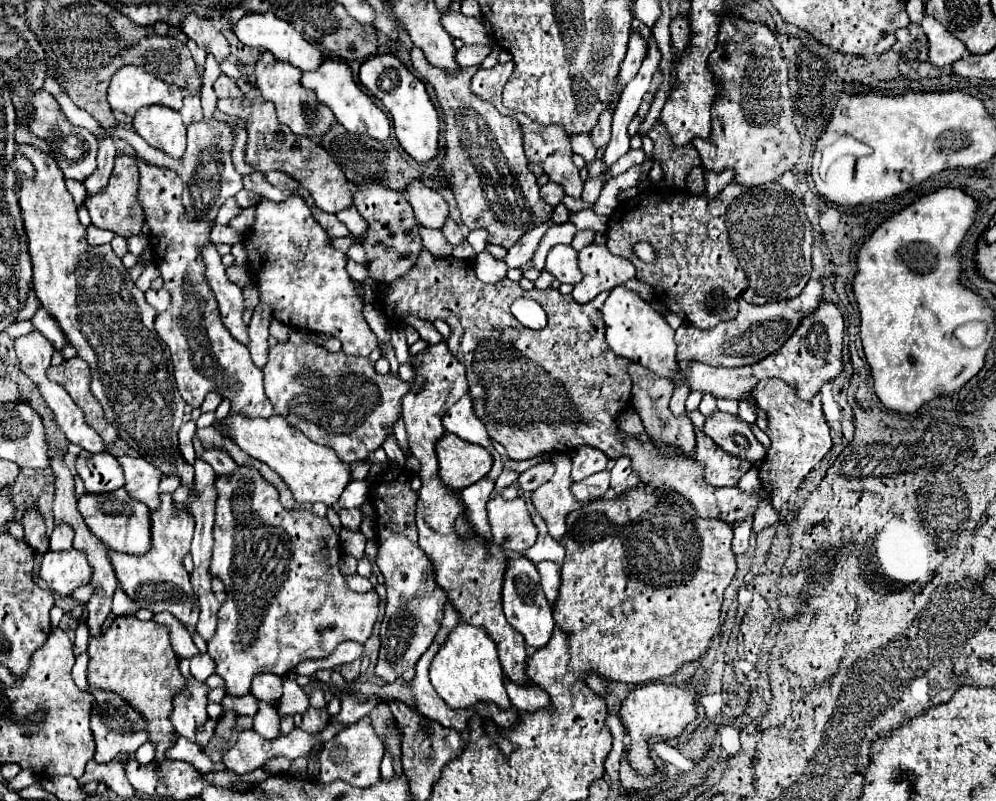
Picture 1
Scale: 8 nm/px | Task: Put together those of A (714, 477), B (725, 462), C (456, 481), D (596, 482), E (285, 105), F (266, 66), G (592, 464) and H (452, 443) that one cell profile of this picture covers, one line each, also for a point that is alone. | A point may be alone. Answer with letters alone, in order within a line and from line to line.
A B
C H
D
E F
G

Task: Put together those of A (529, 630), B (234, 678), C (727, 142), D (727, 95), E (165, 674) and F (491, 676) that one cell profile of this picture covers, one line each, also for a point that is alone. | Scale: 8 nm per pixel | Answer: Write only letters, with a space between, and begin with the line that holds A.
A
B
C D
E
F

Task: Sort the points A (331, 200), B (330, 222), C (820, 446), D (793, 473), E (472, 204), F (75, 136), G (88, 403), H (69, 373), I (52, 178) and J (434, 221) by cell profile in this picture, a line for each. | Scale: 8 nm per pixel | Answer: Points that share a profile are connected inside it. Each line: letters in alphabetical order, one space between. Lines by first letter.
A
B
C D
E
F
G H
I
J

